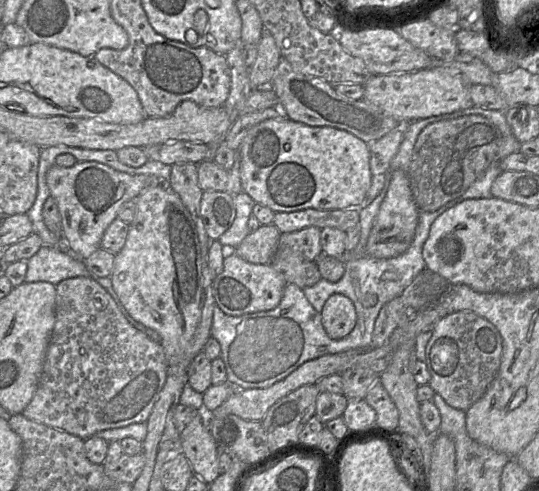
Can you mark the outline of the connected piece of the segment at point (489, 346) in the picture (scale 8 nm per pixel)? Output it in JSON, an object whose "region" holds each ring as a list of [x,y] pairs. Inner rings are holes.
{"region":[[[457,311],[442,317],[432,330],[426,347],[426,364],[431,374],[429,385],[453,408],[467,411],[486,392],[495,379],[502,356],[502,336],[490,321],[471,311]]]}

